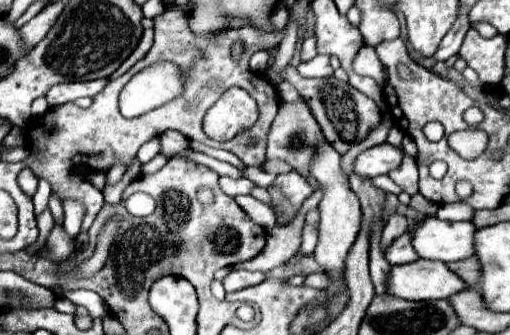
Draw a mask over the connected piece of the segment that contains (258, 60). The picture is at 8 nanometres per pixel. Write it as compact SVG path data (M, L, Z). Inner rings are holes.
M259 51L259 53L255 53L253 57L251 57L251 69L253 71L259 71L259 73L263 73L265 69L267 69L267 63L269 63L269 51Z

